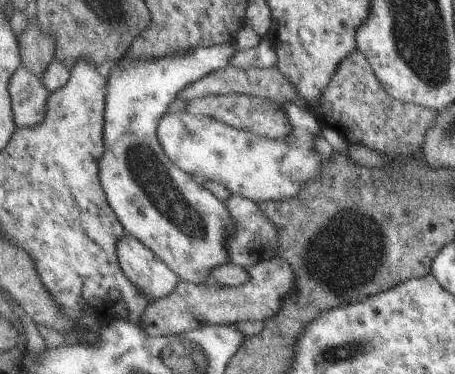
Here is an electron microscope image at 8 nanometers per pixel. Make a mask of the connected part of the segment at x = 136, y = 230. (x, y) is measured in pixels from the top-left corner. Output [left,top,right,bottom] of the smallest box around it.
[100,43,237,285]

